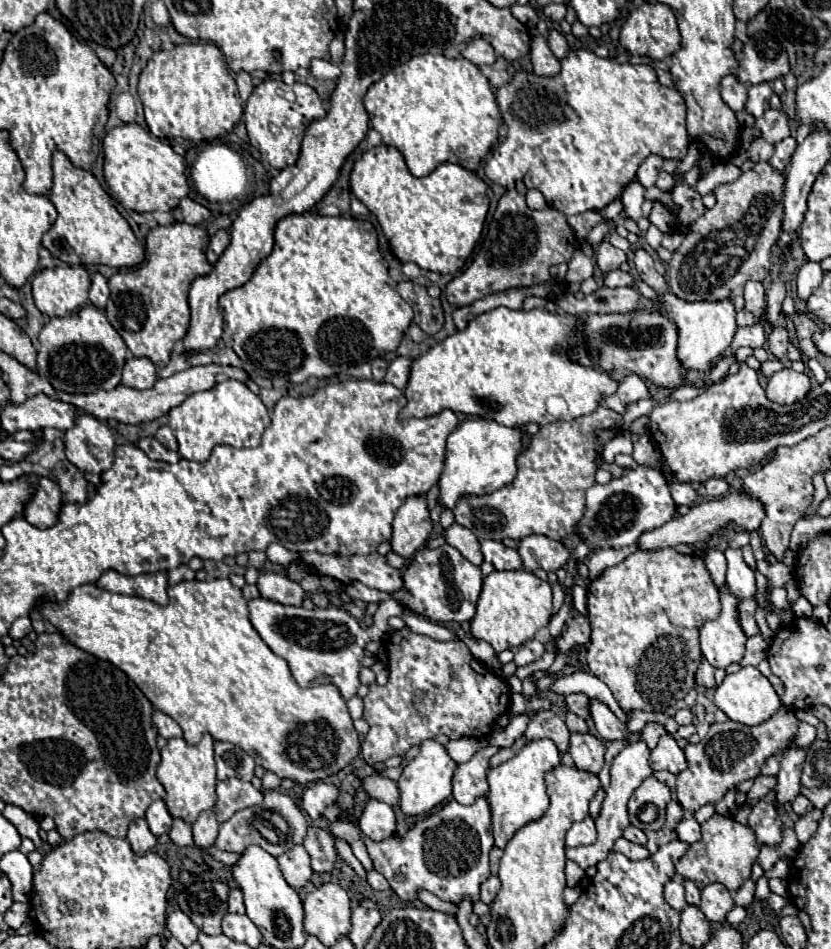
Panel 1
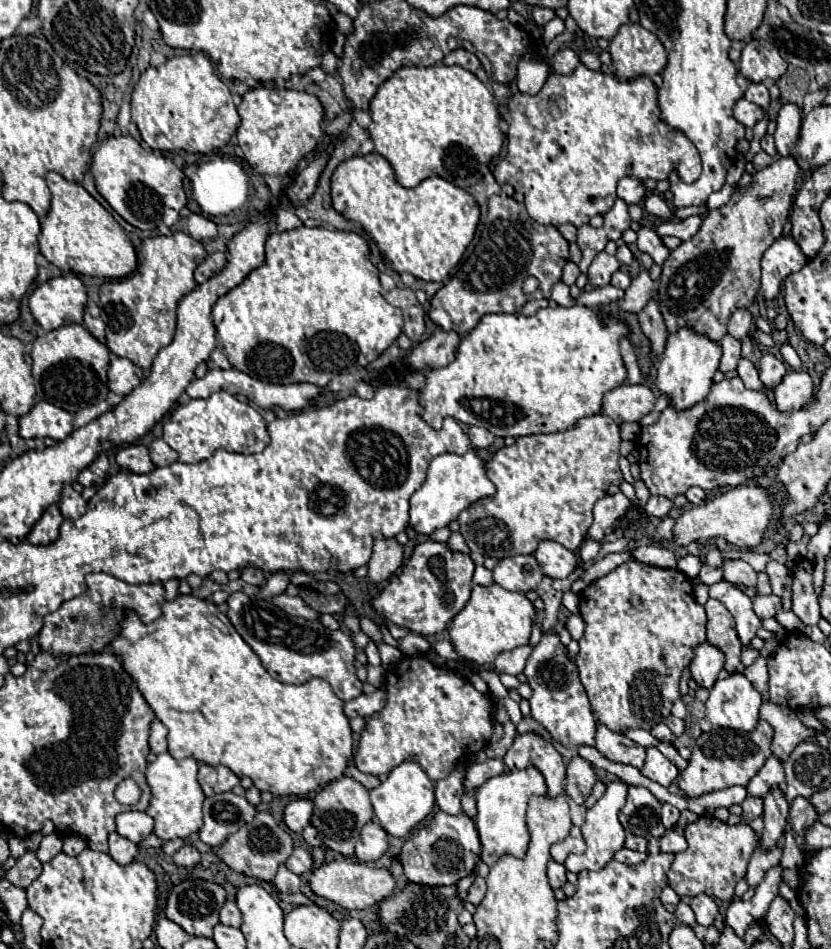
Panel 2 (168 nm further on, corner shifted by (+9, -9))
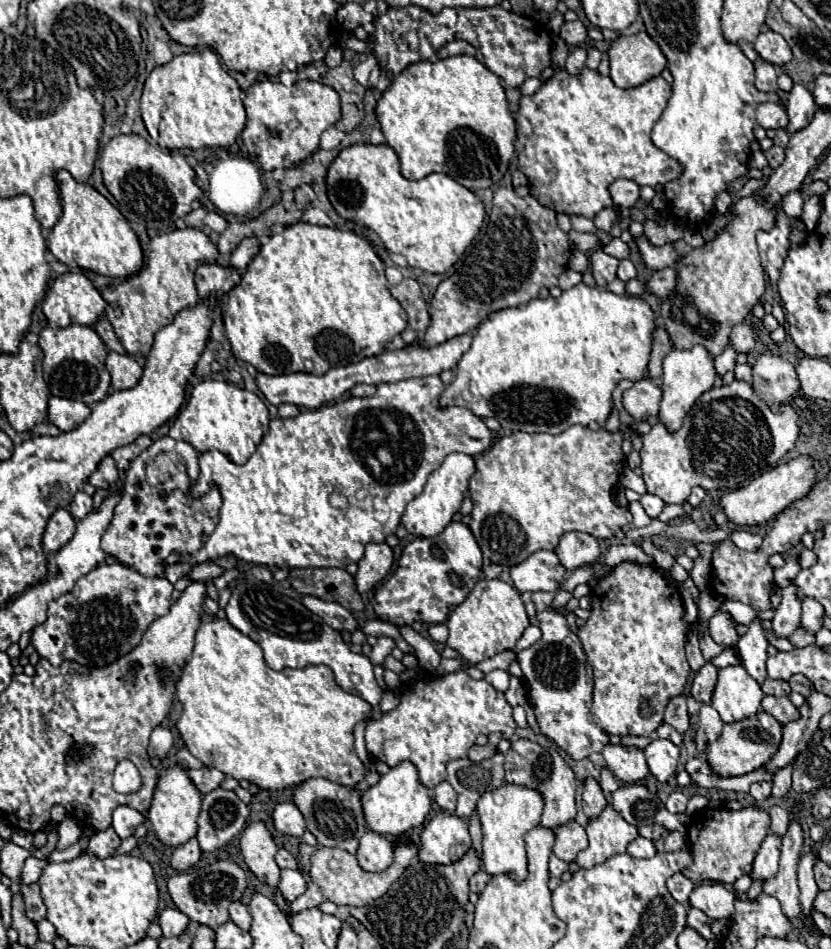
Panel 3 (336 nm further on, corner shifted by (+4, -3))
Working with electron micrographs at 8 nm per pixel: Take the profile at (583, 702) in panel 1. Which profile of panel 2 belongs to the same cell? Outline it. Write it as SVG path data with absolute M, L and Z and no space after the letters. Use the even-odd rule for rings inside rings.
M544 634L538 646L534 646L528 656L524 674L528 678L530 688L534 690L530 698L532 718L548 728L554 740L562 742L568 748L576 748L580 744L594 746L594 714L586 696L586 690L578 678L576 664L566 656L566 646L560 644L558 634Z

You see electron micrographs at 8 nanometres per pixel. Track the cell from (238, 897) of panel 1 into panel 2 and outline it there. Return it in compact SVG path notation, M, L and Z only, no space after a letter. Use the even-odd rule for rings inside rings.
M226 902L220 910L220 922L222 924L228 924L228 926L240 926L242 924L242 914L236 906L236 902Z

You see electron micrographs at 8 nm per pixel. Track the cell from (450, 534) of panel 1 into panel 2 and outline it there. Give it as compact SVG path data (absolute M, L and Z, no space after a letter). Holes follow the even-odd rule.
M452 532L446 544L448 544L448 548L450 548L450 550L454 550L454 552L462 552L462 554L472 554L472 552L470 552L470 548L468 548L468 544L464 542L464 538L462 534L460 534L460 532Z

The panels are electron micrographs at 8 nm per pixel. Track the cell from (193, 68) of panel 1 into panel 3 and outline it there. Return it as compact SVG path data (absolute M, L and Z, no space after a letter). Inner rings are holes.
M211 48L181 54L165 66L157 66L145 80L141 117L150 136L169 150L231 146L245 128L241 88L223 70Z

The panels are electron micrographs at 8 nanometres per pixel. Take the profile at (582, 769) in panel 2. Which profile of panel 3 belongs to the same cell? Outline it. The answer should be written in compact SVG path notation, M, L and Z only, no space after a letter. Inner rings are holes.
M589 778L585 780L585 788L583 788L583 812L589 816L589 820L597 818L607 806L607 800L601 792L601 786L597 780Z

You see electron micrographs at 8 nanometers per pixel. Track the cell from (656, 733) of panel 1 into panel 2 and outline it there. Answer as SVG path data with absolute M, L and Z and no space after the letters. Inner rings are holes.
M602 724L596 726L596 750L604 754L608 760L630 764L636 768L642 768L646 758L646 748L624 738L620 732L608 730Z

